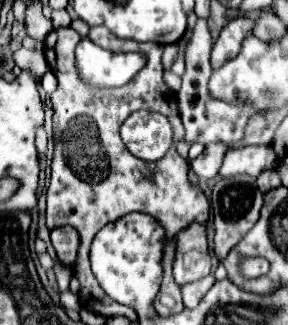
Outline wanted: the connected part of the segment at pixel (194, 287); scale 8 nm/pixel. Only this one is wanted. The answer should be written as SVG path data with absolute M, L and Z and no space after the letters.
M208 275L204 279L198 279L196 283L188 283L188 287L182 287L182 297L184 297L184 305L188 309L194 309L200 299L208 293L208 289L214 285L214 277Z

